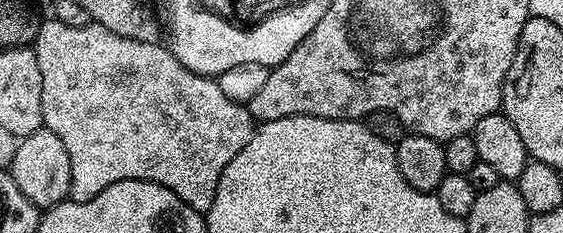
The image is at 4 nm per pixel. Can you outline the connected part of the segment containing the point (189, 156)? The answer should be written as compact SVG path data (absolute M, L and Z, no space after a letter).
M54 19L47 20L39 22L34 40L38 71L42 71L43 128L54 131L54 135L58 135L58 139L62 139L62 144L66 146L66 155L70 155L72 174L68 197L74 201L89 201L114 183L149 181L174 191L174 195L178 195L178 199L182 199L182 203L186 203L194 211L207 214L210 203L214 203L214 191L218 191L218 179L222 171L226 171L226 163L230 163L230 159L234 159L234 155L238 155L238 151L242 151L242 147L246 147L246 143L250 143L252 138L254 122L247 104L240 102L239 105L234 98L227 97L219 80L203 77L182 67L182 63L178 63L178 59L167 44L126 39L122 35L114 35L114 31L106 31L106 27L95 23L90 23L86 27L66 27L66 23L58 23Z

